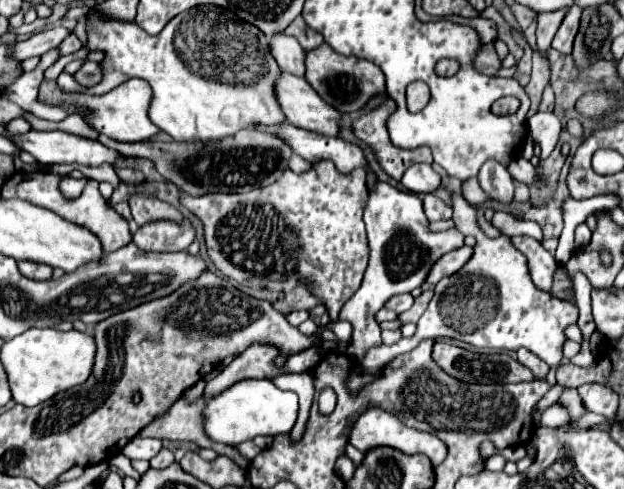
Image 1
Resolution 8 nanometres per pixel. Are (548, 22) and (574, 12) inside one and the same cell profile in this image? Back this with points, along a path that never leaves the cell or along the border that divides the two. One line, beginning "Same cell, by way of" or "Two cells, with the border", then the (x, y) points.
Two cells, with the border (552, 47), (553, 39), (555, 38), (555, 35), (557, 34), (557, 31), (559, 30), (561, 23), (563, 22), (564, 16), (566, 15), (566, 10)

